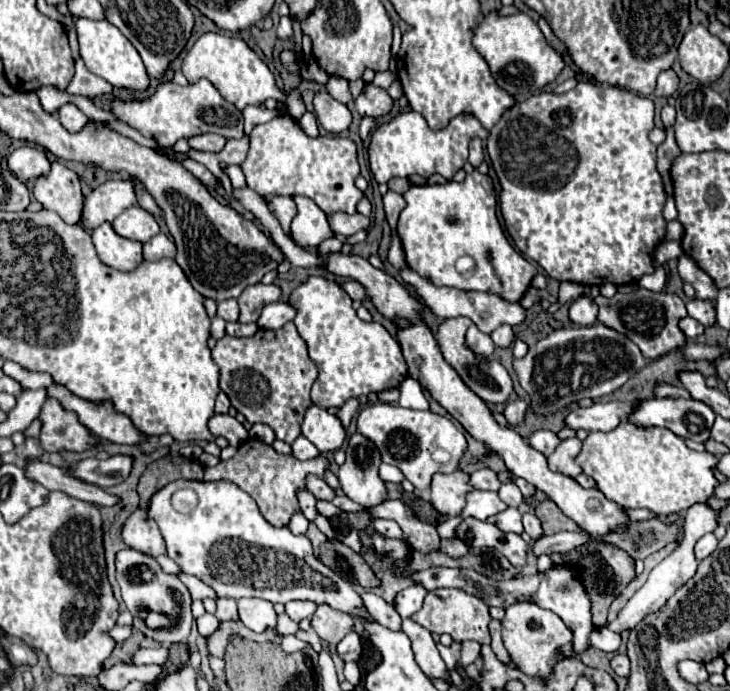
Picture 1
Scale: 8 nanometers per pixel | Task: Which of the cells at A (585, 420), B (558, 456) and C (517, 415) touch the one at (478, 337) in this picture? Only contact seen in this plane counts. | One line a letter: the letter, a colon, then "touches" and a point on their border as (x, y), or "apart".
A: apart
B: apart
C: apart

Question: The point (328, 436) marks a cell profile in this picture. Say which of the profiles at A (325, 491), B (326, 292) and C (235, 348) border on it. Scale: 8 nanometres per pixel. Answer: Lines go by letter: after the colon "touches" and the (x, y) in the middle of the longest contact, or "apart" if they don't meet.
A: apart
B: touches (322, 407)
C: touches (303, 418)

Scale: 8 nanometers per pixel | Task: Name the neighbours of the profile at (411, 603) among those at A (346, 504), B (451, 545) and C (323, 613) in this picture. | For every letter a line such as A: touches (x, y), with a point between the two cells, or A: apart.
A: apart
B: apart
C: apart

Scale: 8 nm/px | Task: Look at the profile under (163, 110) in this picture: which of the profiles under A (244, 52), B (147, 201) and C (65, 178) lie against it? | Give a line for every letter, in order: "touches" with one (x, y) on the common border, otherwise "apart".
A: touches (218, 91)
B: apart
C: apart

